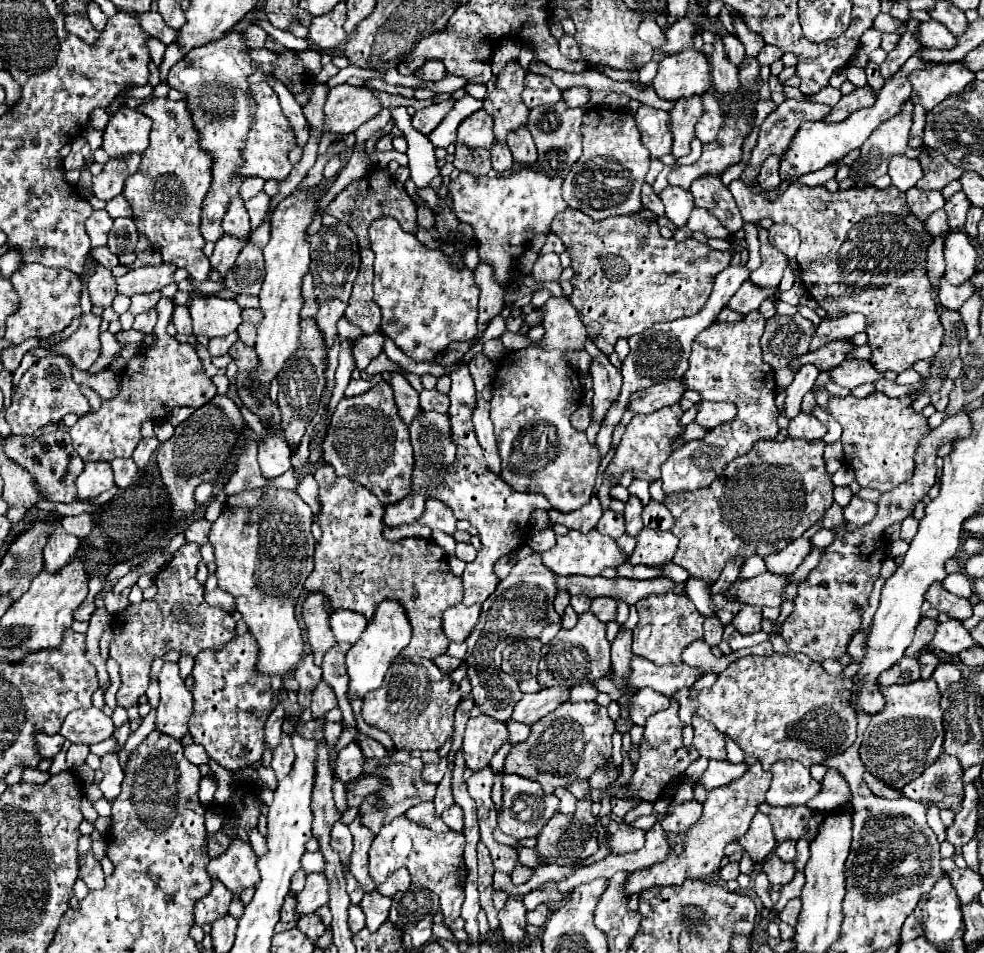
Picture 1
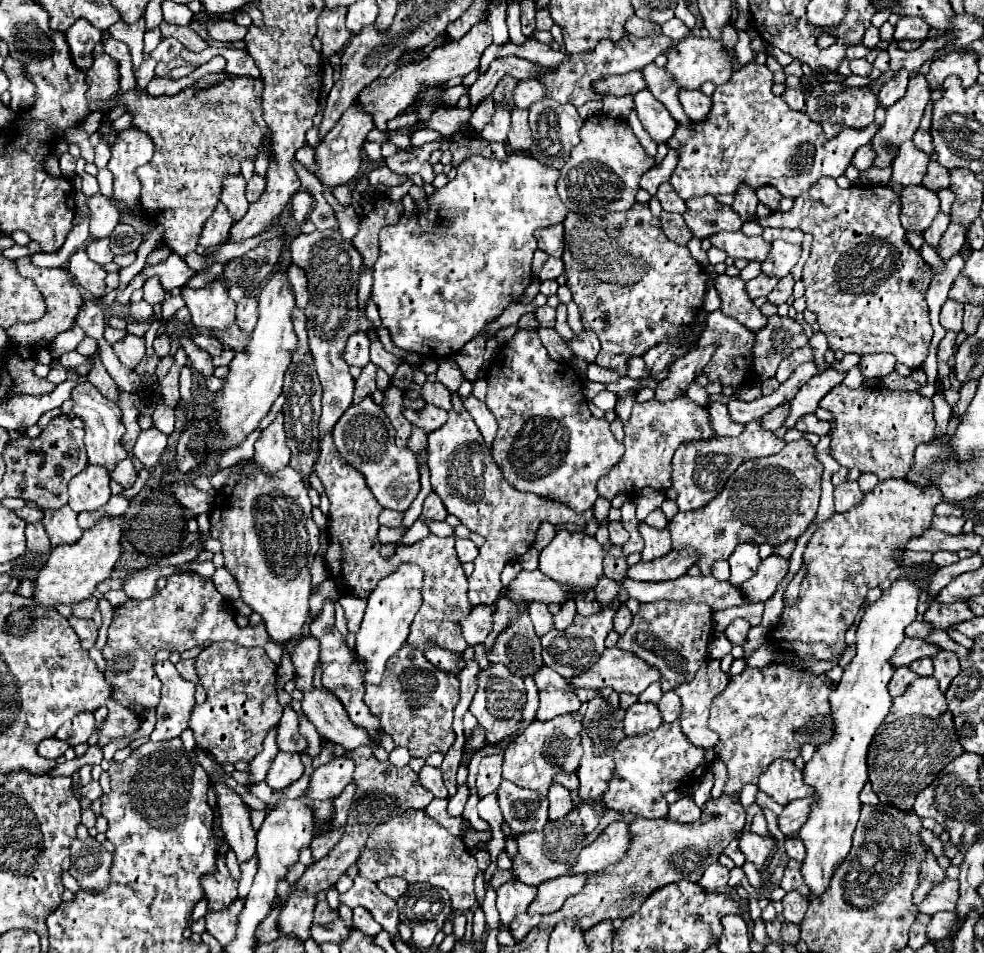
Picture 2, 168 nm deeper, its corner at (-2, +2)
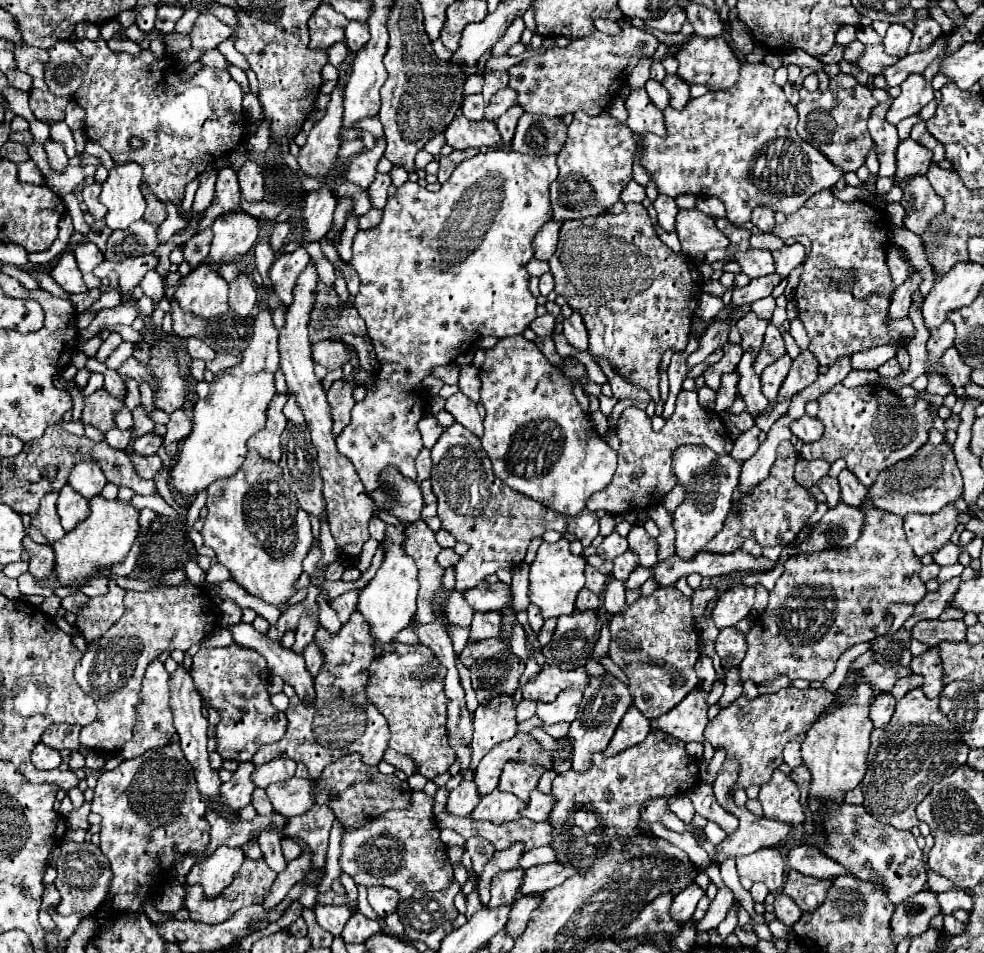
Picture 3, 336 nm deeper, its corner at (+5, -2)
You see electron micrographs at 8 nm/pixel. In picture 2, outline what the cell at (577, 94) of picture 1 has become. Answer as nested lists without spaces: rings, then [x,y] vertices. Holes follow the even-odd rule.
[[[633,70],[625,76],[617,76],[617,78],[605,78],[605,82],[597,82],[597,90],[601,90],[601,94],[613,94],[613,96],[635,96],[639,90],[643,90],[647,84],[643,80],[641,70]]]

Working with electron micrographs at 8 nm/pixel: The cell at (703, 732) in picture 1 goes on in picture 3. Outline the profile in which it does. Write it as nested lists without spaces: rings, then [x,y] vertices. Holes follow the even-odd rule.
[[[694,688],[674,710],[652,720],[652,728],[658,728],[682,742],[702,742],[704,728],[708,724],[708,692]]]

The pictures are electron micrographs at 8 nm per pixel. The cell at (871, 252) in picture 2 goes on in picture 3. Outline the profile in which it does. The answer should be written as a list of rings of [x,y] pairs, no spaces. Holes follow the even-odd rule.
[[[820,190],[818,194],[810,196],[794,214],[790,214],[784,224],[778,224],[772,234],[782,236],[782,238],[802,234],[802,236],[808,236],[812,242],[812,256],[804,264],[804,274],[796,288],[794,300],[798,304],[798,318],[812,340],[808,350],[818,358],[820,364],[832,366],[838,358],[850,356],[854,352],[860,352],[872,346],[896,344],[898,350],[908,346],[908,342],[914,338],[914,332],[916,332],[912,320],[910,318],[890,320],[888,316],[888,306],[890,306],[890,296],[894,292],[894,284],[892,284],[892,276],[886,264],[890,226],[886,222],[885,211],[863,200],[840,202],[830,190]],[[900,324],[910,326],[910,334],[896,334],[894,328]]]

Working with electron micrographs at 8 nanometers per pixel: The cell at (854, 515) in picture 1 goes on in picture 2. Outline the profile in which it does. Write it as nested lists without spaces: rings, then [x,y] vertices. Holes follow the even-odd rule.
[[[847,480],[845,484],[835,486],[835,510],[837,512],[847,512],[853,506],[857,506],[857,502],[861,502],[863,492],[859,490],[857,482]]]

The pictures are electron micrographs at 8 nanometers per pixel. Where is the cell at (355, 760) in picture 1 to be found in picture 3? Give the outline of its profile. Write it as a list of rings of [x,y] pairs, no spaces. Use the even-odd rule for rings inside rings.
[[[294,776],[286,782],[270,784],[266,794],[278,814],[282,814],[284,818],[292,818],[304,814],[306,810],[310,810],[310,806],[316,804],[312,790],[314,790],[314,780]]]

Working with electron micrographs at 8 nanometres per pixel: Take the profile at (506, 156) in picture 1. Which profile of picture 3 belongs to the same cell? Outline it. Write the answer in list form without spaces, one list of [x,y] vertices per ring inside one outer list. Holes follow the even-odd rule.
[[[486,70],[486,82],[482,88],[484,100],[490,104],[492,94],[496,94],[500,88],[508,86],[508,72],[496,72],[496,70]]]

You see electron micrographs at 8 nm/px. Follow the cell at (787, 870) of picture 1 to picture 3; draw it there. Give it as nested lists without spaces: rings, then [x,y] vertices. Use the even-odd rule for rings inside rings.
[[[790,870],[786,874],[786,882],[784,882],[782,892],[786,896],[790,896],[798,904],[800,910],[812,912],[824,902],[828,886],[830,886],[828,880],[812,878],[812,876],[806,876],[806,874],[798,872],[798,870]]]

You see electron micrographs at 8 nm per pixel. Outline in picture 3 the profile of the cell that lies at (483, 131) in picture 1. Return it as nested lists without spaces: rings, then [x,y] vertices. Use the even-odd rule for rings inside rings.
[[[472,94],[468,96],[464,102],[462,102],[462,114],[472,120],[472,122],[478,122],[484,118],[484,100],[482,100],[482,94]]]

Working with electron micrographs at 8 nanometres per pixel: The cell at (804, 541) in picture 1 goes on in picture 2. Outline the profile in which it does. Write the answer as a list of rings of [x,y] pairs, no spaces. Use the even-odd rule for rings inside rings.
[[[769,556],[761,562],[757,574],[749,580],[745,580],[739,590],[747,602],[765,602],[773,596],[775,586],[785,578],[789,568],[789,560],[779,556]]]

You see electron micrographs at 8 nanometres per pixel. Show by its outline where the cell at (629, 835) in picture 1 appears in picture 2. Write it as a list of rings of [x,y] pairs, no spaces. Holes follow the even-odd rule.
[[[613,822],[599,834],[599,838],[591,846],[581,850],[569,874],[593,874],[597,870],[603,870],[607,864],[621,860],[627,848],[629,848],[627,824]]]

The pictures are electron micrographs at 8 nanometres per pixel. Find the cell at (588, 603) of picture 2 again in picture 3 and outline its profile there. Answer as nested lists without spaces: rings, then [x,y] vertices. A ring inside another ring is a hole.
[[[582,588],[582,592],[578,594],[578,600],[576,600],[576,608],[578,610],[596,610],[598,606],[600,606],[600,596],[590,594],[590,590]]]

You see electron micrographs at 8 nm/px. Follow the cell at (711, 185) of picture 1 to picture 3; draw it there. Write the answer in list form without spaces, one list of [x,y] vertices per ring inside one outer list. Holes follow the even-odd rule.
[[[698,208],[678,212],[676,232],[684,254],[708,252],[712,248],[726,248],[730,244],[730,240],[716,228],[716,220]]]

